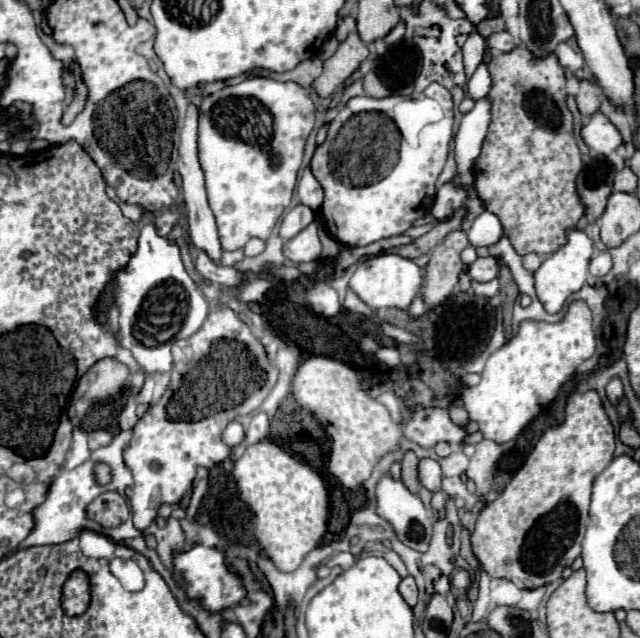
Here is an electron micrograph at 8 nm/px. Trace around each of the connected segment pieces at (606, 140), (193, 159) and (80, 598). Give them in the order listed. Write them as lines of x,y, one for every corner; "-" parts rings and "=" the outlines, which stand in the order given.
596,112
590,116
588,124
584,124
582,128
582,138
588,148
592,148
602,156
608,156
622,144
620,132
602,112
=
194,106
188,108
186,114
186,122
182,128
182,142
180,142
180,160
178,160
178,170
182,176
182,194
184,194
184,206
186,206
186,214
188,214
188,234
190,234
190,242
194,248
200,248
208,254
208,258
212,258
214,262
220,262
222,258
222,248
220,248
220,240
218,240
218,232
216,232
216,224
214,224
214,214
206,202
206,190
204,190
204,174
200,170
198,164
198,156
196,156
196,134
198,134
198,110
=
74,570
68,580
64,582
62,590
62,608
68,616
80,616
90,606
90,588
88,588
88,574
82,570

